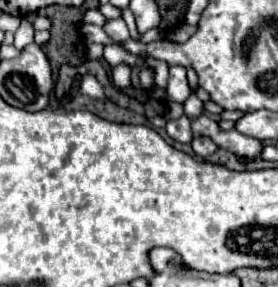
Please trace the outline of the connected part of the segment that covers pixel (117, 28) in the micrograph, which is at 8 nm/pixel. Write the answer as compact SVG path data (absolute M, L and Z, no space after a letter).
M122 18L106 20L106 22L104 22L104 26L102 26L102 30L104 30L106 34L110 34L110 36L112 36L114 40L118 40L118 42L122 42L122 40L128 40L128 38L130 38L128 26L126 26L126 22L124 22Z

